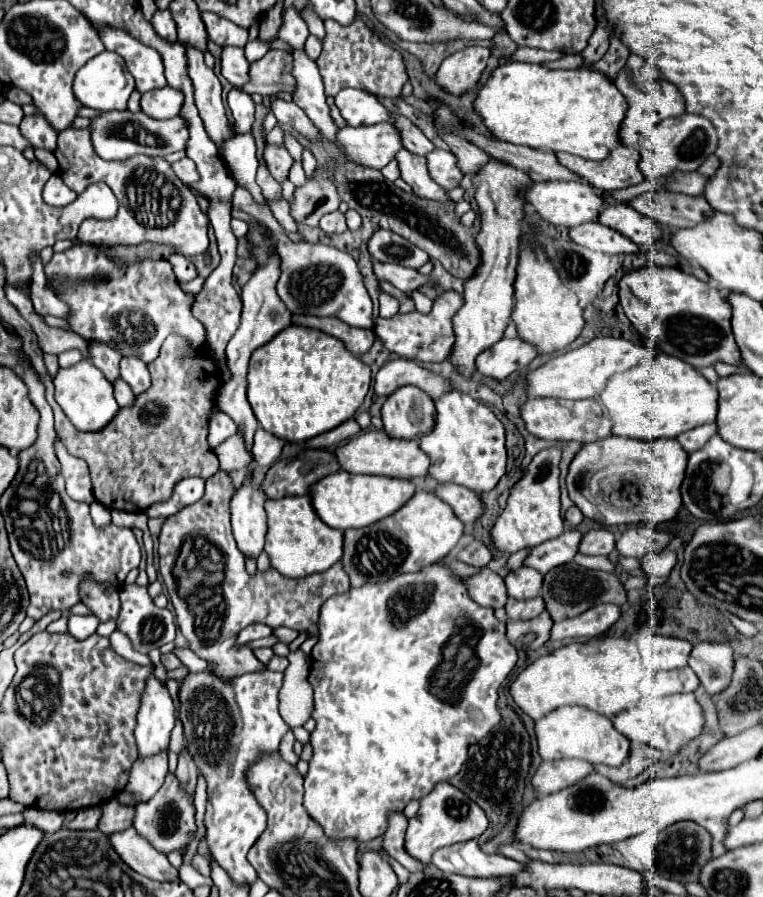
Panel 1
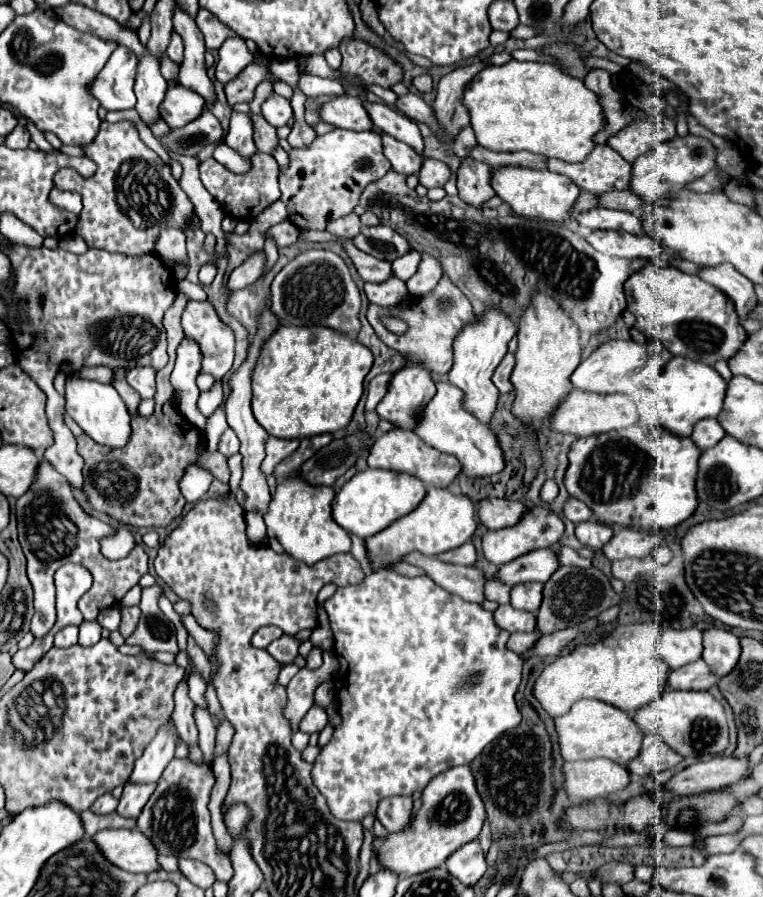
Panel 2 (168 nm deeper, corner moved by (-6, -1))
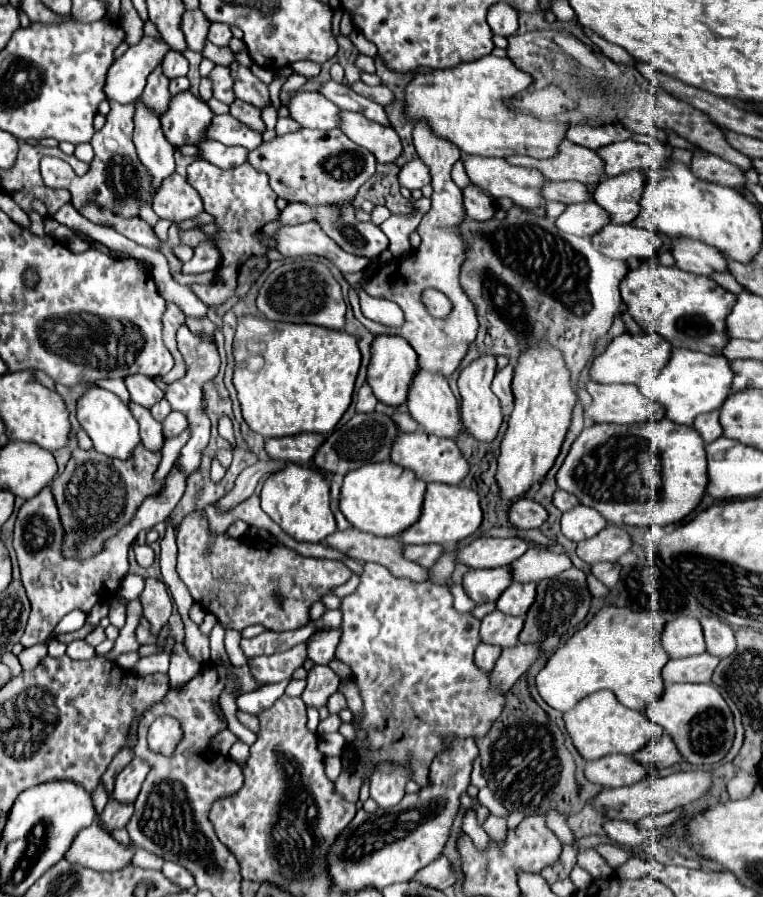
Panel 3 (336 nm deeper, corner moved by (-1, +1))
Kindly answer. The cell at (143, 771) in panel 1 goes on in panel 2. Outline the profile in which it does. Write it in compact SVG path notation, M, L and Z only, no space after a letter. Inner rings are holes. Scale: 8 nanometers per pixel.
M124 785L116 813L122 817L136 819L140 815L140 809L146 805L148 797L152 795L152 789L156 789L156 785Z

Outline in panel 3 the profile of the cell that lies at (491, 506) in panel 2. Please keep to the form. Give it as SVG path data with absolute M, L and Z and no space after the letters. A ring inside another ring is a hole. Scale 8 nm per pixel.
M523 497L509 505L507 519L517 529L533 529L533 527L541 527L541 523L547 519L547 511L533 499Z

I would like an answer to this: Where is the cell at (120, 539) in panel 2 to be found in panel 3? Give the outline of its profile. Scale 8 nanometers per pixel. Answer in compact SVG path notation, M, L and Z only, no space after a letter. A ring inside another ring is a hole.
M137 542L131 544L134 549L136 561L141 567L149 567L155 559L154 551L148 545L139 545Z

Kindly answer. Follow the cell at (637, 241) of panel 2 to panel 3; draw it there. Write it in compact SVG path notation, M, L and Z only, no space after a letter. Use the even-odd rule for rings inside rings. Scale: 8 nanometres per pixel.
M609 223L599 233L595 233L591 237L591 243L599 253L621 261L627 261L631 257L653 259L663 247L663 241L657 233L633 225L615 223Z

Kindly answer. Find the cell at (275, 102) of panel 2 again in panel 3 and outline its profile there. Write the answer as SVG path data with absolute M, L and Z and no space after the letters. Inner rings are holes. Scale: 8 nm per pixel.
M233 63L231 73L233 73L233 79L235 79L233 91L235 91L237 99L243 99L245 103L251 103L253 107L261 107L261 109L271 105L267 85L263 85L257 77L253 77L249 67Z

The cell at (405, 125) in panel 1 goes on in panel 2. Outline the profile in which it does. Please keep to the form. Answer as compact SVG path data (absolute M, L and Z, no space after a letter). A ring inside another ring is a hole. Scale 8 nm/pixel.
M364 101L364 109L368 111L368 117L372 119L372 123L380 129L384 129L384 133L392 135L394 139L410 145L412 149L416 149L416 153L422 153L424 143L418 131L418 125L404 117L400 111L390 109L386 103L370 103Z

